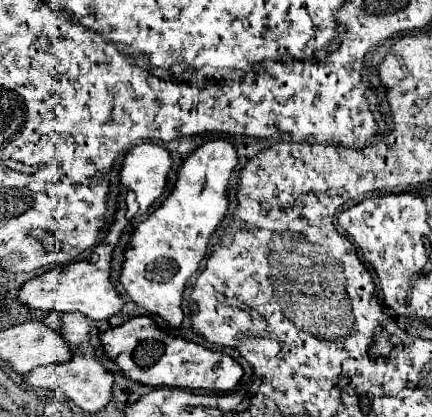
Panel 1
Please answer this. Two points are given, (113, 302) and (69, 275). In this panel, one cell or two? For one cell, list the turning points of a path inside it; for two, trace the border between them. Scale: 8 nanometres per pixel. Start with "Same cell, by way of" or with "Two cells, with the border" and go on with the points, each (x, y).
Same cell, by way of (68, 281)

